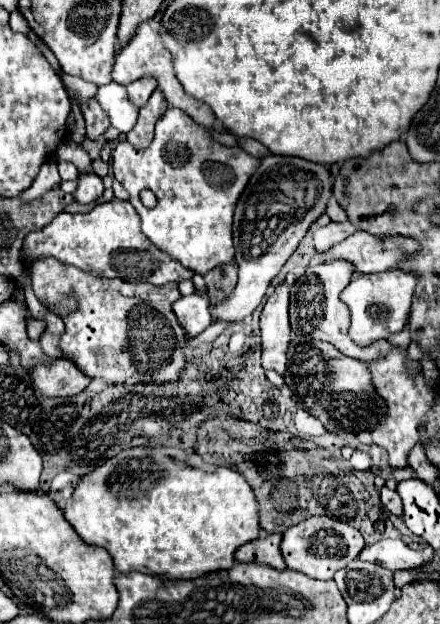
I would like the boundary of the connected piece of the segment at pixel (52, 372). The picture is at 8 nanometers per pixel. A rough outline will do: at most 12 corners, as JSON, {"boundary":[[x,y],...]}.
{"boundary":[[67,359],[37,363],[29,377],[47,397],[81,393],[91,379]]}

